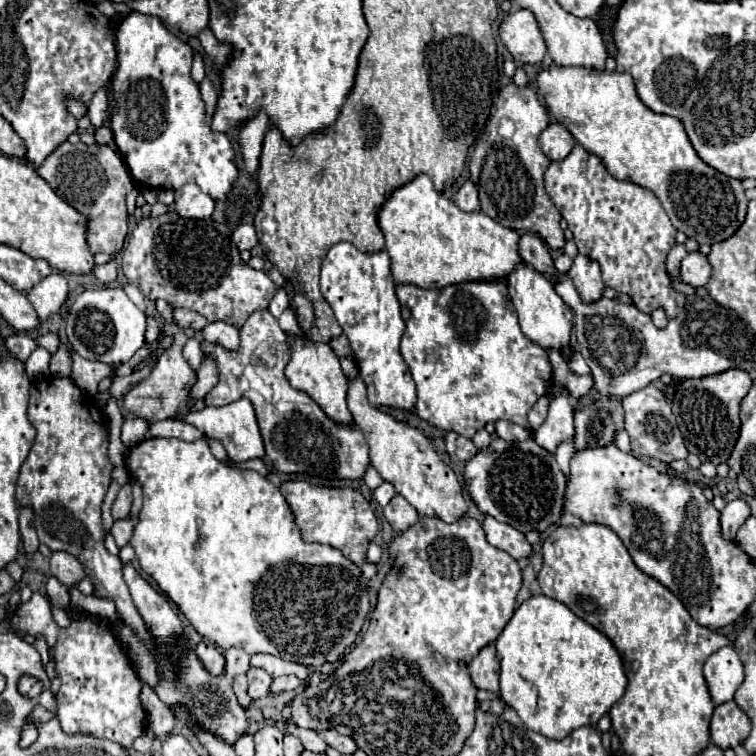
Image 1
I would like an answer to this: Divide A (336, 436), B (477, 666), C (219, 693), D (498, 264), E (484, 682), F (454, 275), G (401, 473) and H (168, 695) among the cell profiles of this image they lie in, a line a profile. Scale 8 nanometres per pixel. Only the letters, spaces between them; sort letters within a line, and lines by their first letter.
A
B E
C H
D F
G

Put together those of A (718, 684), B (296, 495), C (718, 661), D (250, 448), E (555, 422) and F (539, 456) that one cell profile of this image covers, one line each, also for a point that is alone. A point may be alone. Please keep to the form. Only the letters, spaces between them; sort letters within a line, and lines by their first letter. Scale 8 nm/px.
A C
B
D
E
F

